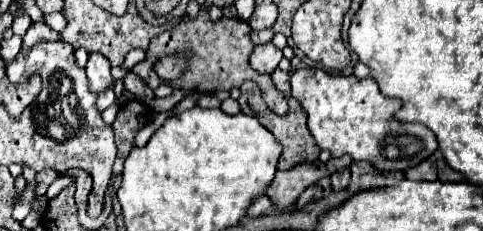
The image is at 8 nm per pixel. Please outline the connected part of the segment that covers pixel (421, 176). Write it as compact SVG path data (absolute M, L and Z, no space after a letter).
M430 157L430 159L422 161L420 165L408 169L404 173L404 177L406 179L412 179L412 181L436 181L438 175L436 175L436 167L434 167L434 159Z

